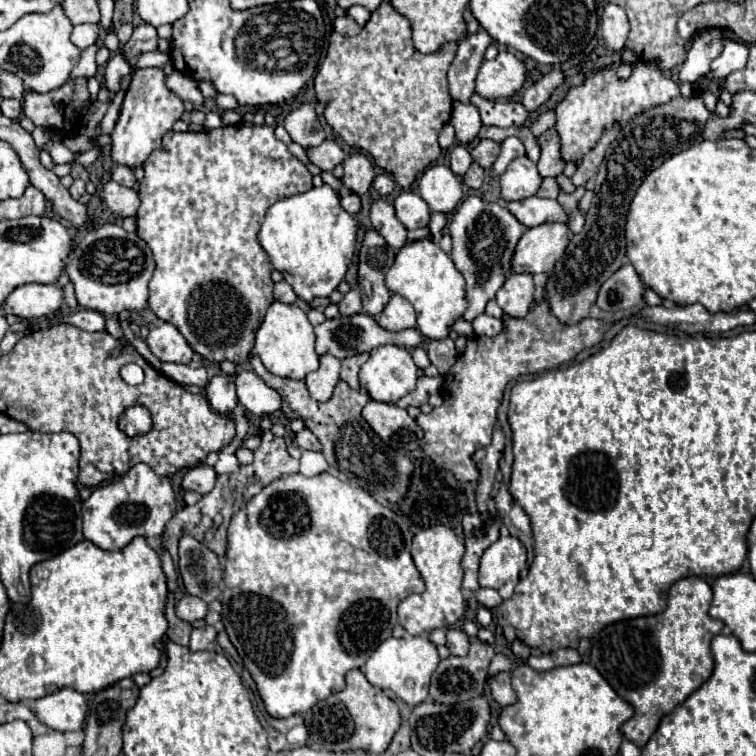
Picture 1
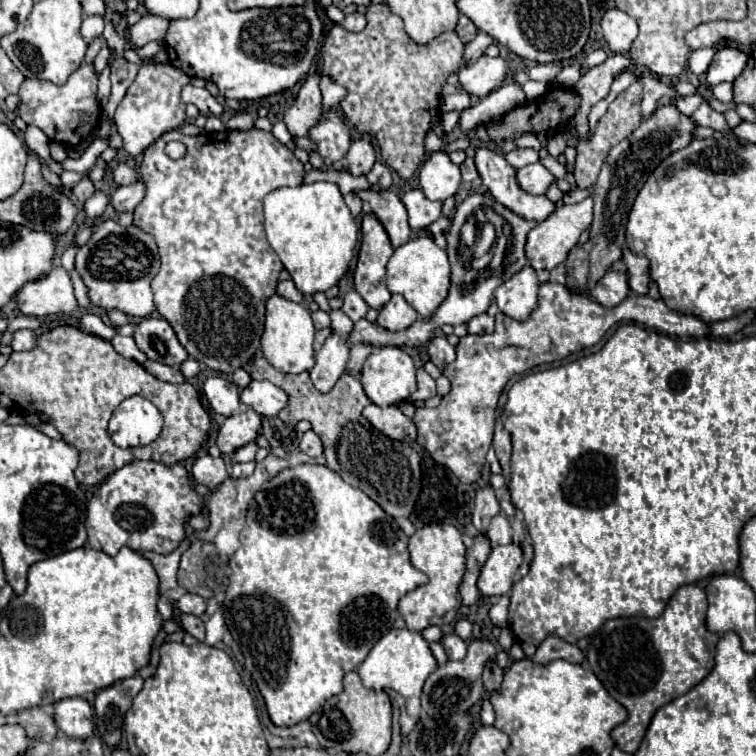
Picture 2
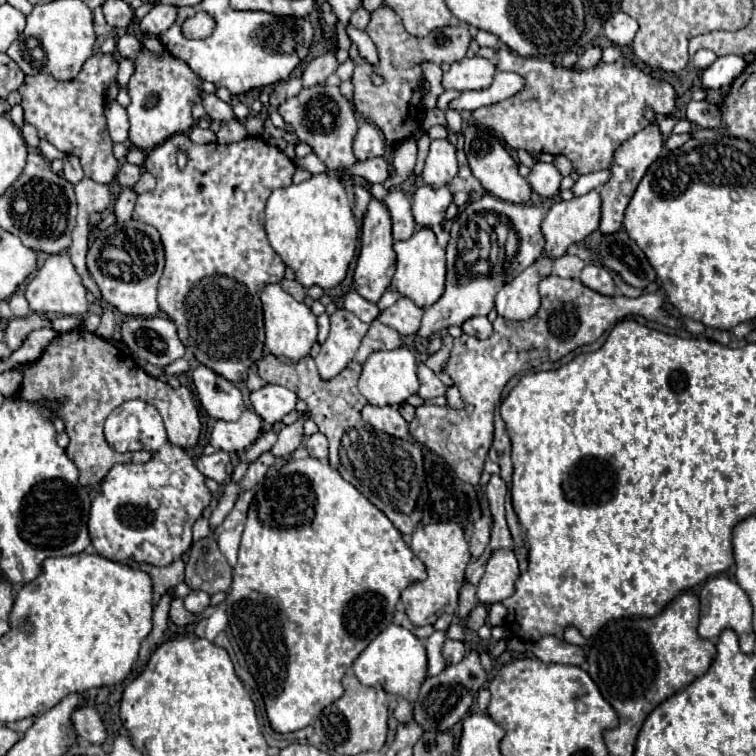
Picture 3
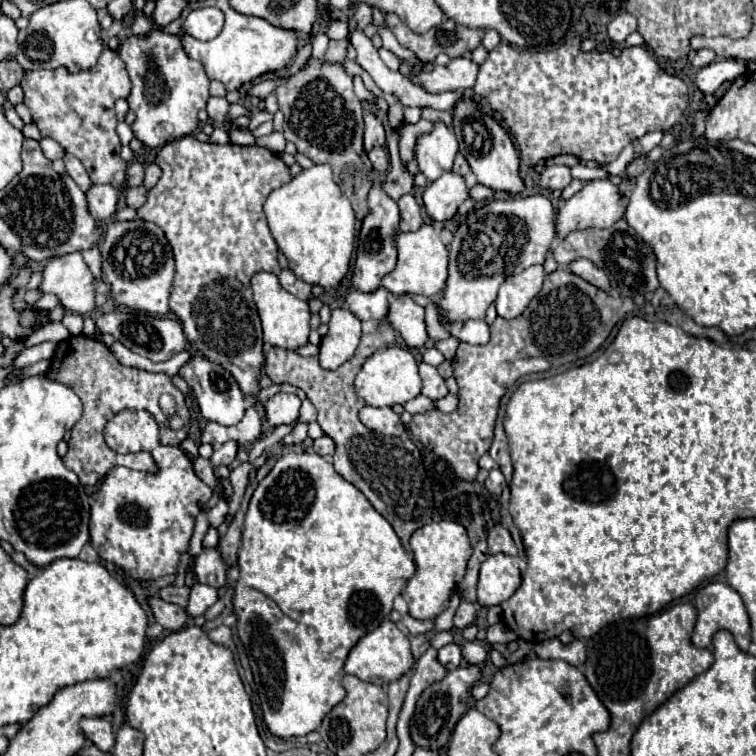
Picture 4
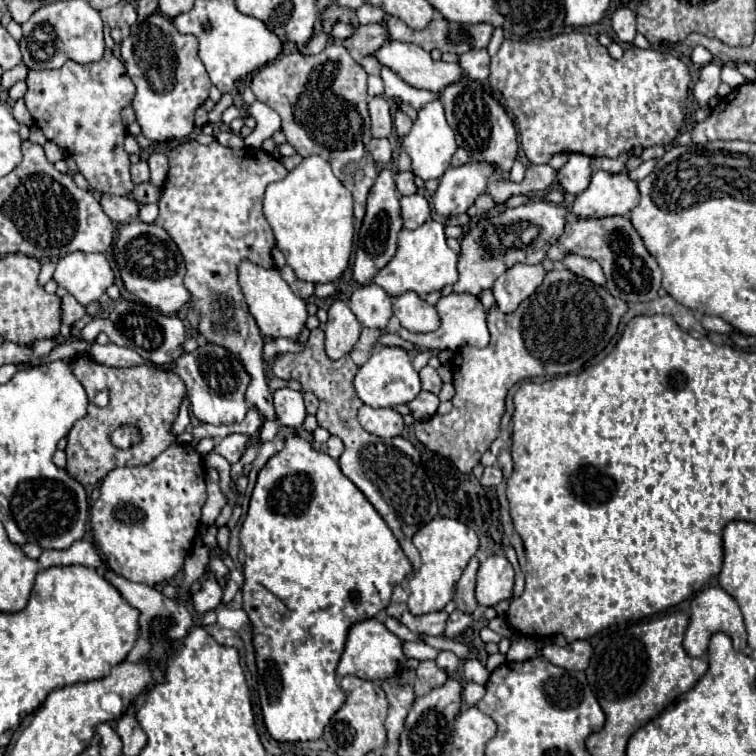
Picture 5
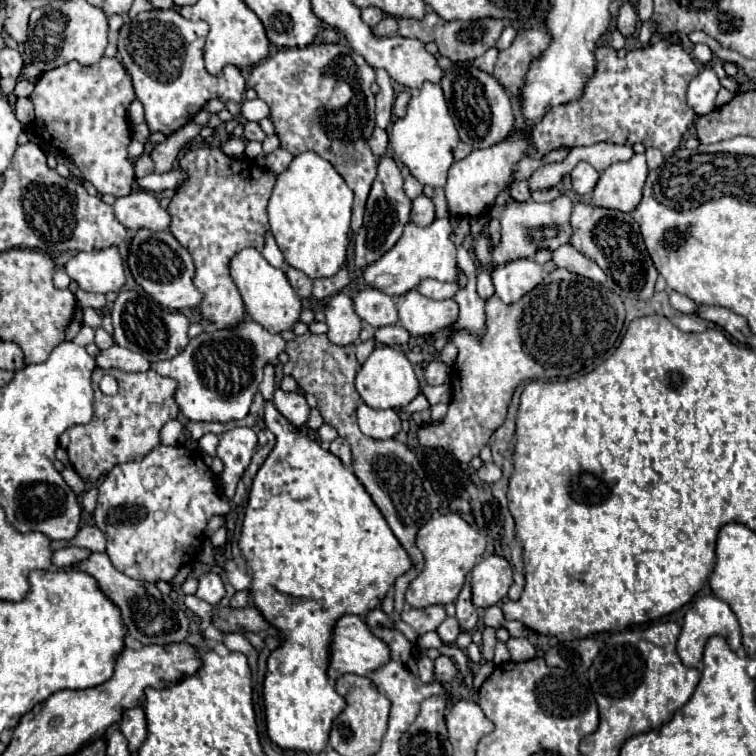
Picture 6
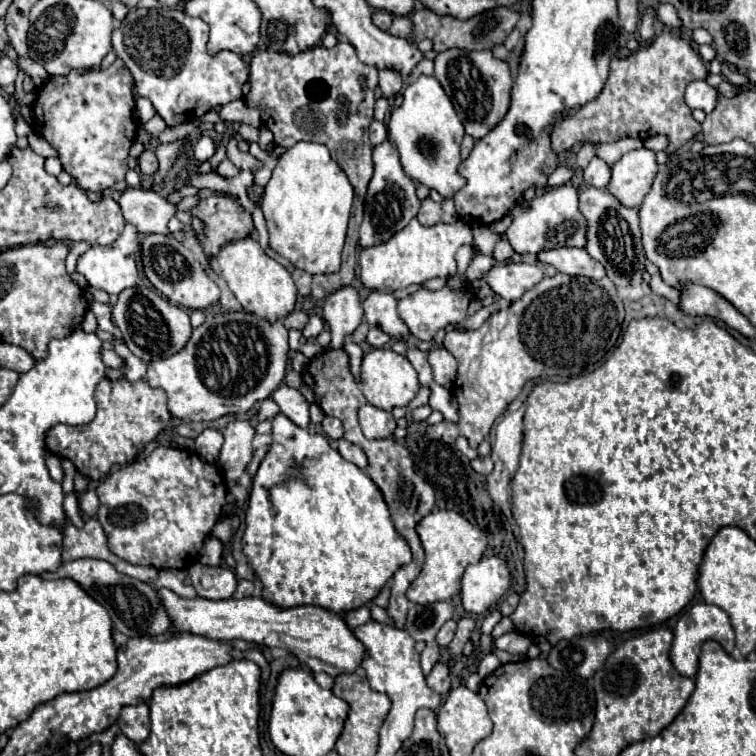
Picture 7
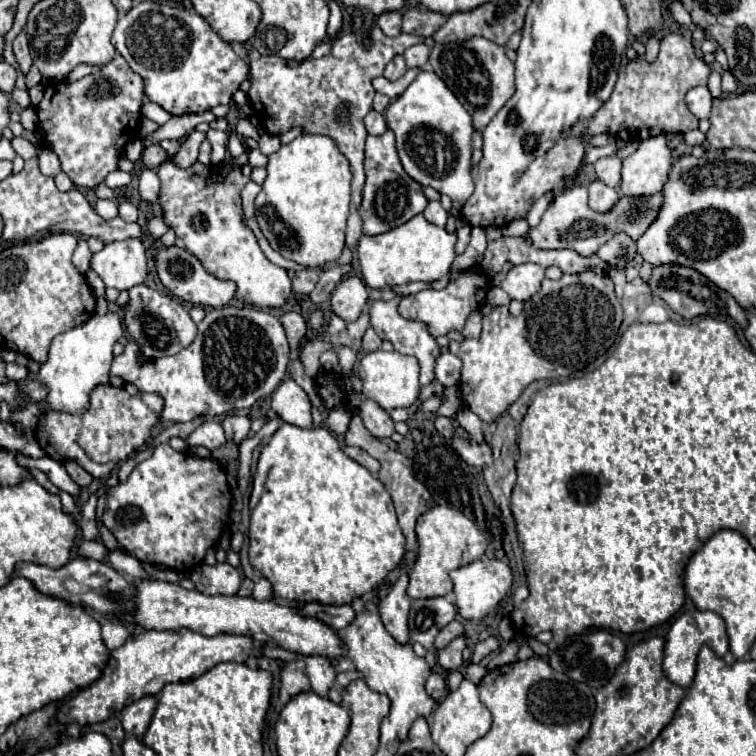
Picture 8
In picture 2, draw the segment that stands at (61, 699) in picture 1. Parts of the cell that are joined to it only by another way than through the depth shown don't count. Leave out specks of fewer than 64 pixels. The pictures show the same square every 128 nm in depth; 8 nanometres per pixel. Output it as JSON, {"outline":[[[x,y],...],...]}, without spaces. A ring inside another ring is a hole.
{"outline":[[[64,698],[54,702],[54,722],[58,730],[72,738],[92,736],[92,706],[84,698]]]}

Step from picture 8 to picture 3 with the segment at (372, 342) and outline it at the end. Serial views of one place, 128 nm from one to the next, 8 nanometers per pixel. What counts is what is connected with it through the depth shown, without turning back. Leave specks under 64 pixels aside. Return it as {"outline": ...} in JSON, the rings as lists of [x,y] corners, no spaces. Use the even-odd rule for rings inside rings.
{"outline":[[[476,316],[462,324],[462,332],[476,336],[476,338],[488,338],[492,334],[492,324],[486,316]]]}

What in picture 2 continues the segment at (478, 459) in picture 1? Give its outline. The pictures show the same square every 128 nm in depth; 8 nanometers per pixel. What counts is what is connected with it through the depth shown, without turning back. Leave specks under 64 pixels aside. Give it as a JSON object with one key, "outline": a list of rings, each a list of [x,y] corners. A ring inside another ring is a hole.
{"outline":[[[486,482],[476,492],[476,500],[474,502],[476,502],[476,508],[472,512],[472,522],[474,522],[474,526],[476,526],[476,530],[480,534],[486,534],[492,516],[496,516],[500,512],[500,504],[498,504],[498,498],[496,498],[494,488],[490,486],[490,482]]]}

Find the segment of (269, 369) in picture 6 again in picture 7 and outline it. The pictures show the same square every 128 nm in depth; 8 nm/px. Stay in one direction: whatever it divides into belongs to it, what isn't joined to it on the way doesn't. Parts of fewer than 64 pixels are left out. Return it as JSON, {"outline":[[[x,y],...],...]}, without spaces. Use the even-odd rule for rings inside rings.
{"outline":[[[267,398],[263,401],[261,408],[258,412],[258,420],[262,422],[268,418],[274,417],[277,413],[279,413],[278,405],[272,400],[272,398]]]}

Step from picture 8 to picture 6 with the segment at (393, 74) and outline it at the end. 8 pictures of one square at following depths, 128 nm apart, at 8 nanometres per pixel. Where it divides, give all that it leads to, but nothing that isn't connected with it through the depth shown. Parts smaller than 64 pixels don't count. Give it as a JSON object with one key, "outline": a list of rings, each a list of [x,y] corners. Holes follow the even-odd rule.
{"outline":[[[376,70],[376,82],[380,92],[376,94],[376,126],[386,130],[392,124],[392,106],[394,106],[394,88],[386,70]]]}

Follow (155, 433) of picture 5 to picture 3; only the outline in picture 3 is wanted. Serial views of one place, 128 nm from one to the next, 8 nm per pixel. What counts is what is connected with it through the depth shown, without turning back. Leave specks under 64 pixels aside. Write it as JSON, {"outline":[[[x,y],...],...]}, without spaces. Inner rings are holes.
{"outline":[[[70,330],[58,334],[44,350],[44,354],[36,362],[14,366],[22,374],[22,384],[18,388],[18,396],[28,402],[50,400],[58,404],[58,416],[64,420],[66,432],[70,436],[70,444],[66,454],[80,470],[80,484],[94,486],[98,484],[108,470],[118,462],[134,462],[144,464],[152,458],[152,452],[126,452],[120,454],[112,450],[104,438],[104,422],[108,414],[122,402],[140,398],[144,402],[154,404],[164,420],[168,442],[178,448],[194,448],[200,438],[200,410],[186,386],[172,388],[168,382],[154,378],[140,368],[130,354],[118,350],[112,342],[100,338],[88,330]]]}

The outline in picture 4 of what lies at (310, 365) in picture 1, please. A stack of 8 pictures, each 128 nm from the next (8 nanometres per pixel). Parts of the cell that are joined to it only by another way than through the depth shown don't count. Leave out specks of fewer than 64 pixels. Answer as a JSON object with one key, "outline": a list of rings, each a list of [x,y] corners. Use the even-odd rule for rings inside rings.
{"outline":[[[258,272],[252,276],[252,292],[254,292],[254,302],[258,306],[258,316],[264,328],[264,342],[284,350],[298,350],[300,346],[308,344],[308,336],[312,330],[308,302],[286,292],[278,284],[276,274],[270,274],[270,272]]]}

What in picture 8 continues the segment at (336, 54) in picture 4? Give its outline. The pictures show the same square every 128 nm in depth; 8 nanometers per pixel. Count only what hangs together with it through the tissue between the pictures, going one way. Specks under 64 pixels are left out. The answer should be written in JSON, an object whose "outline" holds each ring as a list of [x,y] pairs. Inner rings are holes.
{"outline":[[[410,8],[404,12],[402,18],[402,32],[404,34],[416,34],[416,36],[430,36],[446,22],[444,14],[436,12],[420,12],[416,8]]]}

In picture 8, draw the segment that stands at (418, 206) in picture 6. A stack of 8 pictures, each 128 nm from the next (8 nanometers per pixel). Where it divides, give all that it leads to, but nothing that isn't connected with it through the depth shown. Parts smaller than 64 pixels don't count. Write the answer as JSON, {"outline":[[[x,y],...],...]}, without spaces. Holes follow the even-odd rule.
{"outline":[[[428,202],[426,210],[422,214],[430,224],[436,224],[436,226],[444,226],[446,218],[448,218],[448,212],[440,206],[440,202]]]}

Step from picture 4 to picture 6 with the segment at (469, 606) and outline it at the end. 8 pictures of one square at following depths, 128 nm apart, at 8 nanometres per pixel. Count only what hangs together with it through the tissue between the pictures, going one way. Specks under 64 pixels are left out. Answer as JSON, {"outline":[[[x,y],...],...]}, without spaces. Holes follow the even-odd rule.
{"outline":[[[448,616],[440,626],[438,626],[438,636],[444,640],[444,644],[454,644],[456,636],[460,634],[460,624],[456,622],[454,616]]]}

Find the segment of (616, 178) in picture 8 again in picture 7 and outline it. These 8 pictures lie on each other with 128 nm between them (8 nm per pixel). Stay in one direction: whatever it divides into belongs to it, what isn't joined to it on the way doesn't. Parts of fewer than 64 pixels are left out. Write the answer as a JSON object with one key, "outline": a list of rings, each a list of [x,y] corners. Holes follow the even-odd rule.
{"outline":[[[592,158],[590,164],[582,170],[582,176],[588,186],[606,188],[610,182],[610,166],[606,162],[602,162],[600,158]]]}

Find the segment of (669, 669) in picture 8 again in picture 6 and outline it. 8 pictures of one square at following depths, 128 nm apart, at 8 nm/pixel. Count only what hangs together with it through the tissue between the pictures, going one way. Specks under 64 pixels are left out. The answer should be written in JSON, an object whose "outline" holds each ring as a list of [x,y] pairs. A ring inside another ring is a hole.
{"outline":[[[714,594],[698,596],[690,604],[690,608],[688,608],[688,612],[684,616],[682,632],[680,632],[680,638],[678,638],[678,644],[676,644],[678,646],[678,654],[680,654],[682,662],[684,662],[684,666],[688,666],[688,668],[690,666],[700,666],[704,644],[706,644],[706,640],[710,636],[722,636],[722,638],[726,638],[732,650],[738,650],[742,646],[742,632],[740,632],[740,624],[738,624],[736,614],[732,612],[732,608],[724,600],[716,598]]]}

